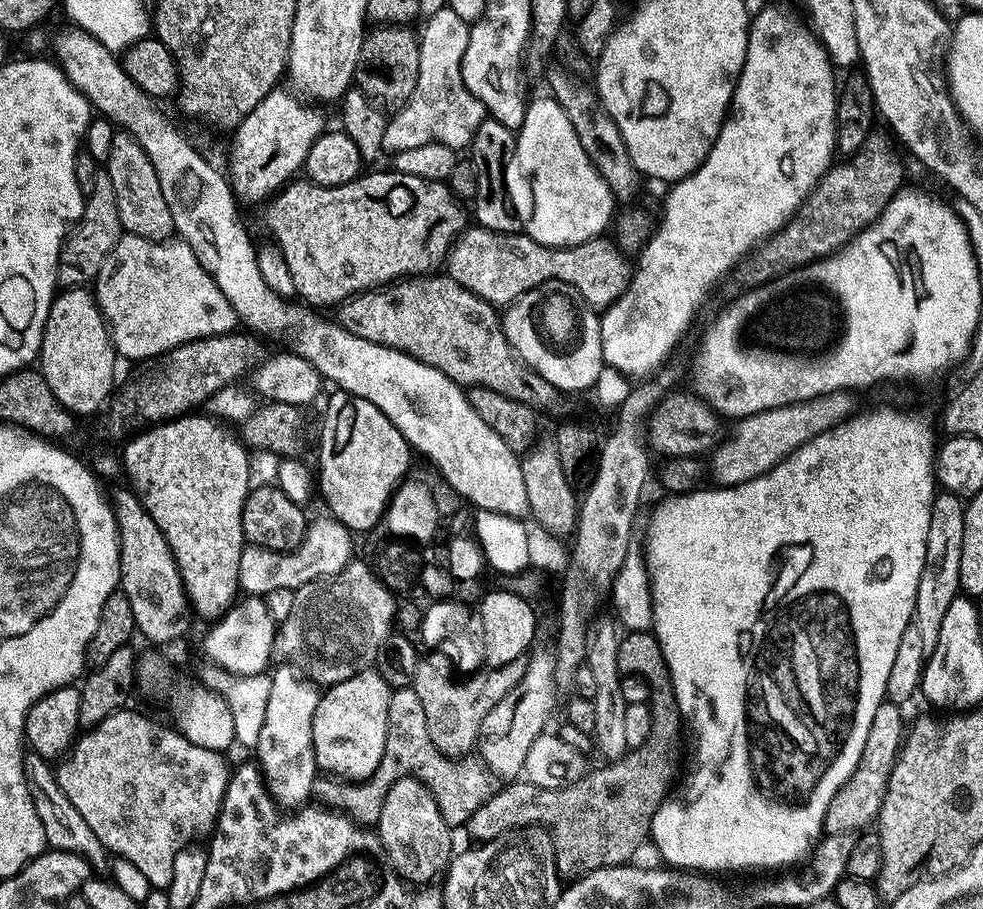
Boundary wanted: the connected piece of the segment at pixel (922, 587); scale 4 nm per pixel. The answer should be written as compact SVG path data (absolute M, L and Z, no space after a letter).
M940 490L932 498L930 530L926 530L926 558L922 562L922 574L918 578L918 594L916 595L916 610L914 613L914 625L918 628L919 635L922 638L922 650L925 654L934 650L934 642L938 642L938 630L942 628L942 617L946 614L950 602L956 600L960 592L958 565L962 563L962 530L964 529L965 507L965 501L954 495L953 492Z

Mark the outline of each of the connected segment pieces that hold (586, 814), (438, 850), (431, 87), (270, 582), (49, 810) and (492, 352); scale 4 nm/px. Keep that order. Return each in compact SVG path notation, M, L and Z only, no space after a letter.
M648 630L629 631L619 639L618 646L622 652L628 652L624 660L633 664L631 675L646 678L650 710L650 735L646 742L625 752L609 767L612 768L608 772L609 780L604 780L602 769L593 767L568 788L543 788L527 782L512 782L501 792L500 789L493 791L491 798L478 806L468 819L466 831L473 836L473 841L499 839L502 832L543 825L556 853L556 868L564 878L585 876L590 870L629 863L644 840L646 844L654 814L660 804L669 799L668 791L680 772L682 717L678 694L674 694L674 682L655 635Z
M412 776L402 778L390 786L390 794L386 794L386 802L382 802L378 835L387 860L397 875L416 886L435 881L435 876L439 877L447 869L454 855L453 829L449 828L440 813L438 802L434 802L434 794L430 794L421 780Z
M445 6L437 14L427 17L424 24L418 36L417 85L403 107L393 115L395 117L388 120L382 146L382 150L386 152L430 144L446 145L457 150L467 149L478 126L486 119L484 104L470 94L460 73L462 54L468 41L469 21L458 18L452 8Z
M335 517L315 518L309 523L303 542L293 552L271 551L256 545L245 545L239 563L239 582L247 595L270 596L276 590L296 591L315 578L336 574L353 559L353 533Z
M27 753L24 758L24 773L27 776L31 800L38 811L38 818L42 821L47 847L82 855L87 858L93 869L98 870L102 867L105 869L108 864L107 849L98 841L98 836L94 834L94 830L90 829L82 814L75 809L66 794L62 792L62 788L58 786L55 771L49 761L44 760L36 753Z
M447 274L409 276L370 292L360 292L339 305L338 312L339 324L350 330L350 334L358 334L358 338L366 338L366 342L378 342L410 354L418 362L434 366L434 370L446 374L446 378L458 385L498 390L498 394L506 394L506 398L514 398L514 402L522 402L534 410L556 408L560 404L560 389L550 386L550 382L546 382L546 378L542 378L542 374L535 372L525 360L521 360L510 346L501 313Z

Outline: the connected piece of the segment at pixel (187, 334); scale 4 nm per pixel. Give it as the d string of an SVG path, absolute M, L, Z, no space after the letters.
M121 235L114 250L96 273L94 295L104 320L108 323L108 333L112 335L116 355L123 359L125 356L128 360L148 362L172 348L177 348L179 344L231 332L238 324L236 311L226 298L226 294L222 294L214 278L205 270L202 262L198 262L191 246L179 238L163 241Z

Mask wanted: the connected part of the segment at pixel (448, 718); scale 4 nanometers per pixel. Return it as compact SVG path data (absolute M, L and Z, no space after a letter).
M428 658L421 659L418 670L412 679L412 689L422 702L422 710L426 710L426 726L440 728L440 740L446 741L446 755L459 758L469 755L477 747L480 738L482 718L522 682L525 661L523 659L510 662L497 668L481 667L467 678L451 680L436 664L431 664Z

